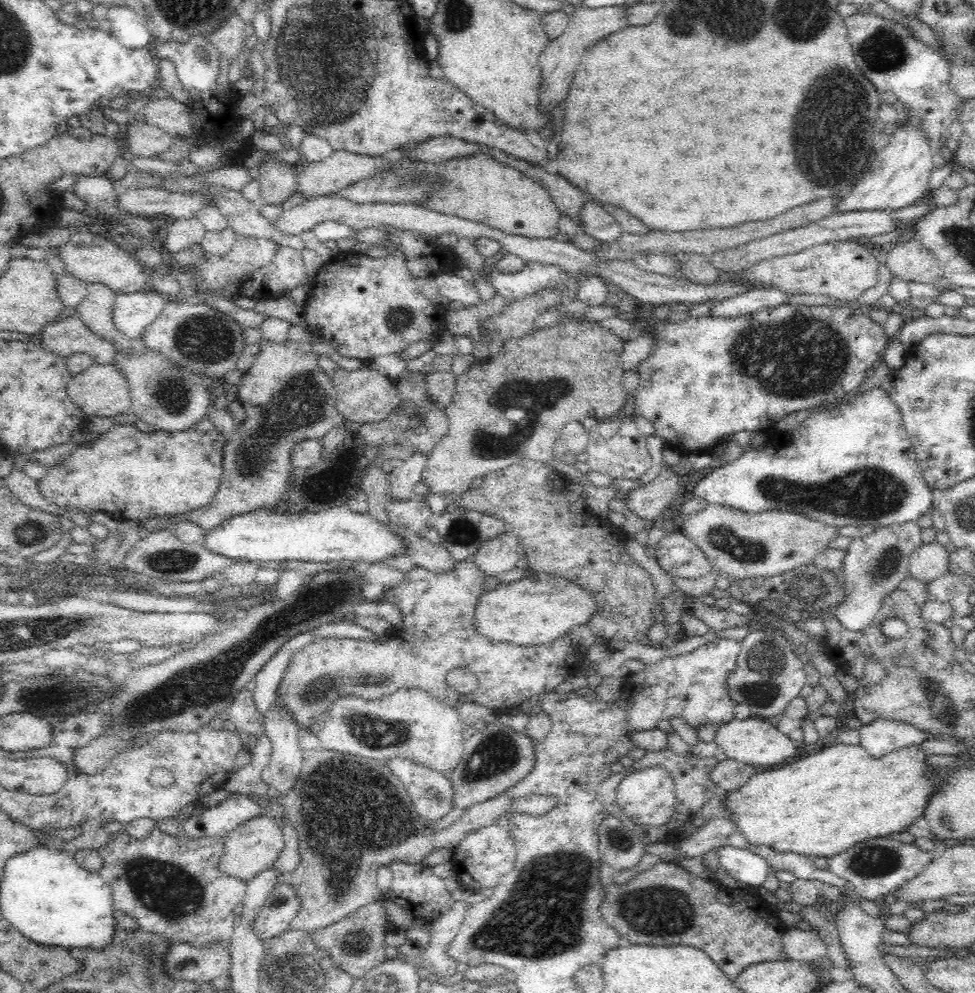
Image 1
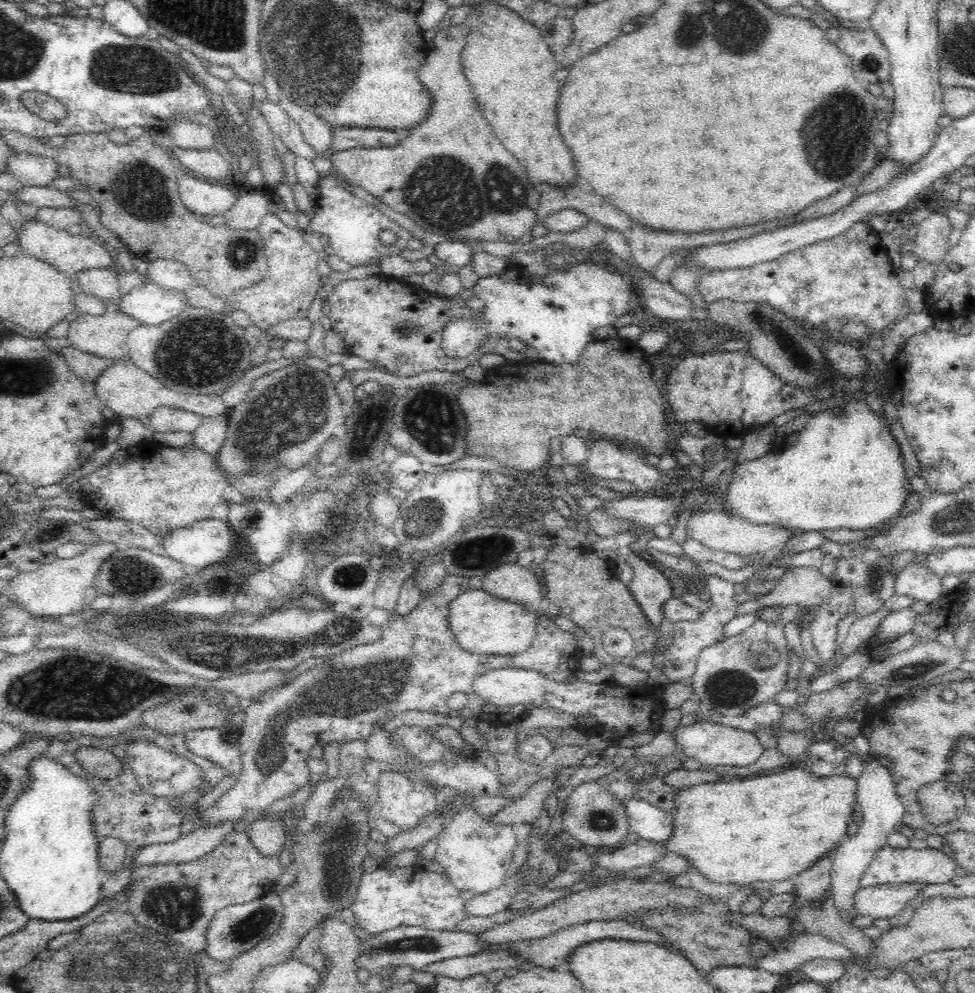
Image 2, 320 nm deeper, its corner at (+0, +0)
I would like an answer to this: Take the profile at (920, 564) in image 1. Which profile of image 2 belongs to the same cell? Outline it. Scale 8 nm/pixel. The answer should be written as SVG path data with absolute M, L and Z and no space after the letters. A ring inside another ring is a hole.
M910 562L896 576L894 592L900 596L909 596L914 601L934 602L943 594L943 579L932 573L924 562Z

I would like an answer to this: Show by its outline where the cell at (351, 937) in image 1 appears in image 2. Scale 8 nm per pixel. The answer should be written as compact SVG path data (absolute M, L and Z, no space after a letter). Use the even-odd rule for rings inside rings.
M320 926L308 930L294 948L292 957L324 975L329 968L329 963L321 951L321 936L322 929Z

